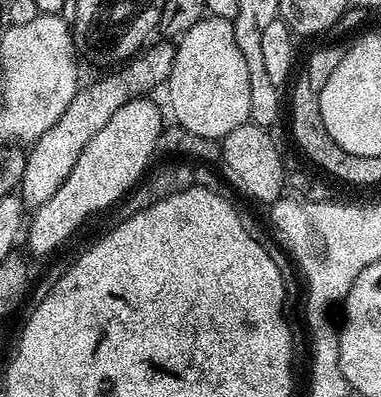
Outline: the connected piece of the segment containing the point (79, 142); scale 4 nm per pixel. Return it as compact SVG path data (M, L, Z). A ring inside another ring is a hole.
M152 43L144 47L134 59L114 71L117 73L113 76L97 80L88 88L87 85L80 87L73 102L69 102L65 114L61 114L61 118L30 145L26 153L27 165L23 171L23 179L19 181L17 189L18 195L28 209L40 208L45 202L49 202L49 198L53 198L53 194L57 194L57 186L61 186L61 182L69 178L69 170L73 170L73 162L81 158L81 150L85 150L89 138L94 138L103 129L105 122L109 122L109 118L113 118L113 114L117 114L117 110L125 106L125 102L144 97L158 84L159 87L166 85L169 70L173 70L175 44L159 43L163 44Z

